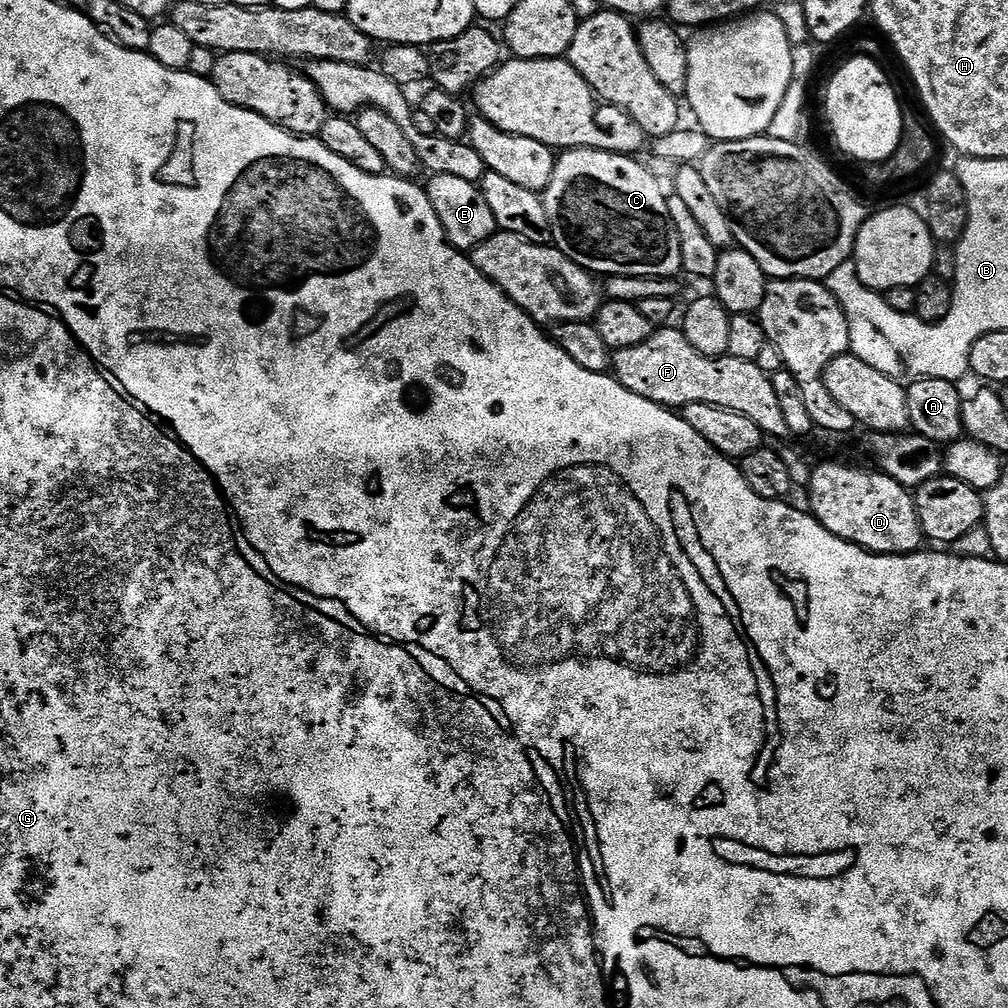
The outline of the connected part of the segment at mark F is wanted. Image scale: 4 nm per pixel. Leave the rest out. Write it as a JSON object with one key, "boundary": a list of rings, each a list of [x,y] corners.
{"boundary":[[[660,326],[652,331],[646,342],[638,342],[638,346],[626,346],[612,352],[611,371],[616,381],[626,390],[638,394],[638,398],[646,398],[650,402],[660,404],[669,410],[683,410],[694,402],[706,402],[710,406],[722,406],[726,410],[734,410],[738,414],[746,414],[746,418],[754,418],[764,431],[765,437],[784,438],[789,435],[786,417],[778,407],[778,398],[774,395],[771,375],[760,369],[754,360],[743,360],[733,356],[707,356],[698,354],[694,346],[686,338],[686,334],[673,326]]]}

